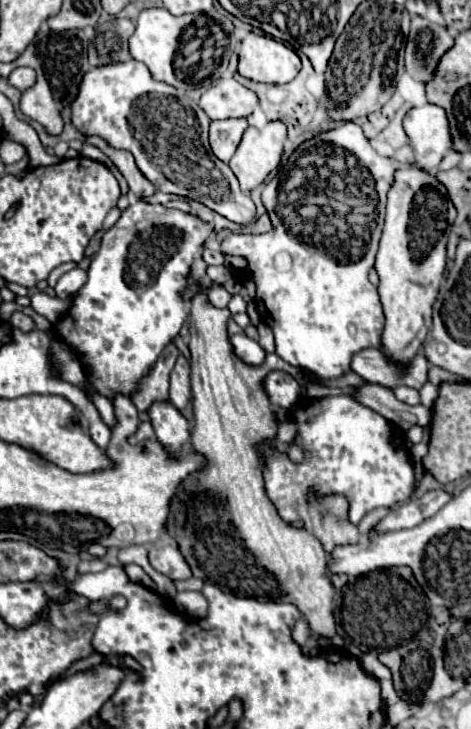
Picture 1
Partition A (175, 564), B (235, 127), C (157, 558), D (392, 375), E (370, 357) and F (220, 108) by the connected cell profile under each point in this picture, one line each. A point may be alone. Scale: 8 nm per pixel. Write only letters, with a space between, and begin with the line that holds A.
A C
B
D E
F

